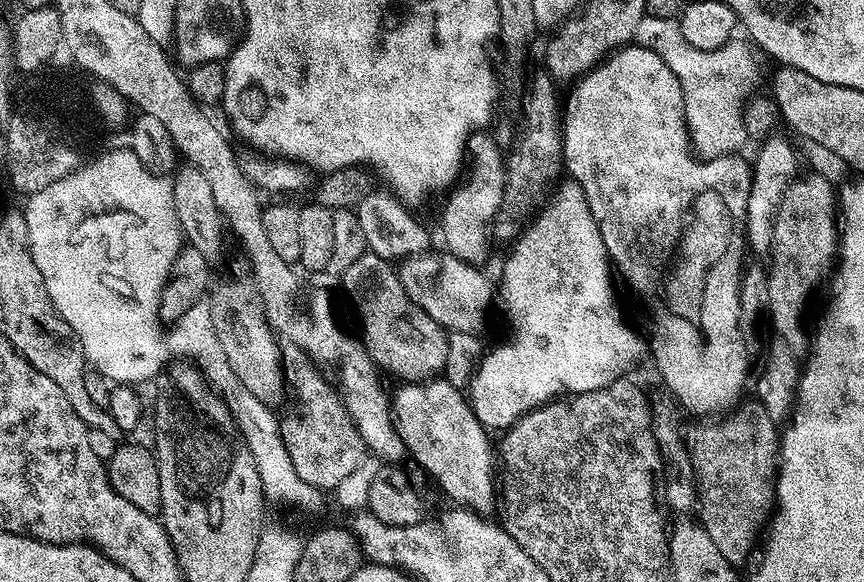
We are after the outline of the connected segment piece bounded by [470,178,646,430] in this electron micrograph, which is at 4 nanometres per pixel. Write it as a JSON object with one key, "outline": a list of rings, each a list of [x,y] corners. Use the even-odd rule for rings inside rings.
{"outline":[[[564,178],[555,185],[554,191],[548,198],[548,203],[539,212],[535,220],[525,227],[518,239],[511,245],[512,253],[504,260],[504,277],[498,280],[498,300],[504,303],[504,312],[508,315],[508,324],[512,327],[512,340],[505,344],[500,344],[496,349],[489,351],[480,361],[480,367],[476,369],[476,374],[472,378],[470,385],[470,403],[478,422],[482,422],[489,430],[507,430],[520,419],[526,412],[547,404],[553,398],[561,394],[575,394],[578,392],[589,392],[605,388],[615,382],[615,380],[625,379],[628,372],[643,356],[646,356],[646,340],[643,340],[630,325],[624,321],[624,316],[620,313],[620,308],[616,305],[616,292],[612,289],[612,276],[614,268],[608,259],[606,242],[602,242],[602,234],[598,230],[598,222],[594,222],[594,214],[590,214],[590,202],[586,202],[586,194],[582,186],[571,178]]]}

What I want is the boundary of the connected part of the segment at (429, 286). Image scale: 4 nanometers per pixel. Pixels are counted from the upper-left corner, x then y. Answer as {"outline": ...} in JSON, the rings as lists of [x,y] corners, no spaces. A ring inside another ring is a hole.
{"outline":[[[429,250],[422,256],[409,257],[399,265],[400,281],[406,294],[410,294],[412,301],[448,332],[480,336],[492,300],[494,304],[493,281],[491,284],[480,273],[479,267],[462,262],[447,250],[436,251]]]}

